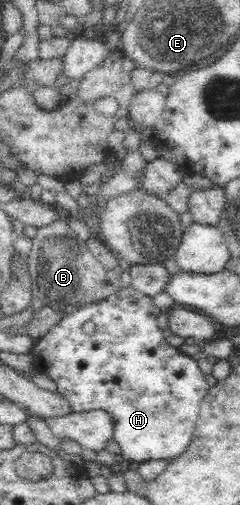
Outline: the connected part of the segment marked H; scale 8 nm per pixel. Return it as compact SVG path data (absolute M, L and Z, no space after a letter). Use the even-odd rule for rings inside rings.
M130 285L126 288L118 289L100 303L92 302L78 309L78 311L64 315L54 327L48 330L48 333L46 333L42 339L36 340L36 344L31 352L34 356L36 370L45 373L56 383L57 388L55 392L68 400L68 406L72 407L72 412L104 410L110 414L114 426L113 440L120 446L123 458L128 461L137 461L138 463L154 459L170 459L171 461L188 449L188 444L192 441L200 415L200 404L211 388L206 382L206 375L202 373L200 366L198 366L199 361L193 358L193 356L184 356L179 348L172 347L172 345L166 343L162 331L156 326L156 317L158 317L162 311L163 310L159 307L152 304L152 298L150 296L146 296L142 294L142 292L134 290ZM86 323L92 323L92 325L94 325L94 332L92 334L84 332L84 325L86 325Z

